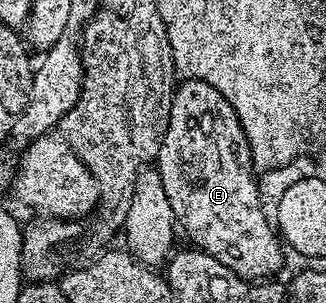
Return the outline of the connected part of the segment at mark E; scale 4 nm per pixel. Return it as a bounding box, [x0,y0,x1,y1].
[155,79,285,282]

